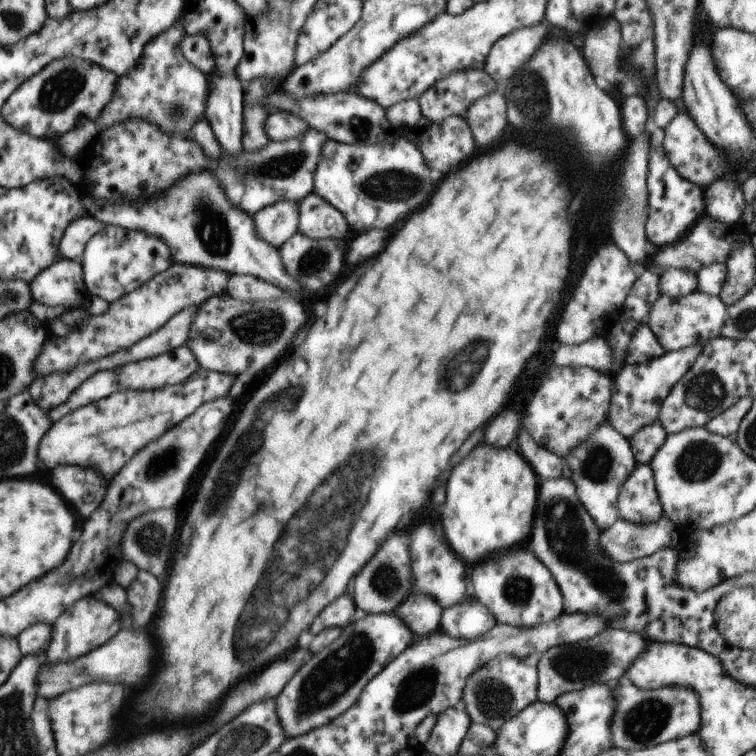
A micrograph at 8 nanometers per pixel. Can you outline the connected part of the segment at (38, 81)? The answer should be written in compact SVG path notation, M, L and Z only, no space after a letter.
M65 57L48 64L43 71L20 84L3 105L3 120L31 136L46 139L74 129L82 117L100 119L118 87L118 76L100 65L78 58Z

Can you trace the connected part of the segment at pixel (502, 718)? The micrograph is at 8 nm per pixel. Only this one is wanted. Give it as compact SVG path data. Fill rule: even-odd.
M499 655L468 678L462 700L471 721L492 728L497 735L506 721L537 701L538 686L537 666L528 666L517 656Z

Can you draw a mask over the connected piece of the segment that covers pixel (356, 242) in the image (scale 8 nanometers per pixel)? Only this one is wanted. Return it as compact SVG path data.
M370 230L366 233L355 234L351 242L350 249L346 252L345 265L348 268L350 264L360 264L364 258L374 258L378 256L388 242L388 232L386 230Z

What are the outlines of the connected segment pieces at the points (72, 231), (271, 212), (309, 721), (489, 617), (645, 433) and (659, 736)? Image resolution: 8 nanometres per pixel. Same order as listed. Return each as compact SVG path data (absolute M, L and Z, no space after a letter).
M88 216L86 218L78 218L72 224L68 224L58 248L61 258L76 260L76 258L83 256L82 252L84 252L88 240L107 226L98 220L88 218Z
M279 201L253 216L258 235L274 247L280 247L299 232L299 204Z
M396 613L367 614L358 622L348 624L340 638L314 654L276 698L279 724L285 735L304 735L343 714L356 703L366 684L400 656L414 639L410 628Z
M475 598L471 601L445 608L441 615L440 628L448 636L473 640L483 636L497 625L496 618Z
M658 420L640 429L630 438L631 450L637 463L649 465L666 438L667 433Z
M626 679L615 683L616 686L611 692L615 712L609 723L611 742L615 748L648 749L695 734L700 729L699 699L691 689L669 687L645 690L637 688Z

